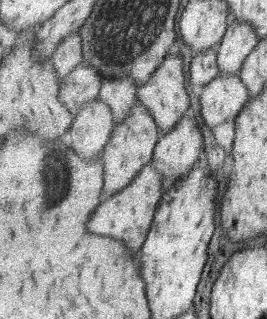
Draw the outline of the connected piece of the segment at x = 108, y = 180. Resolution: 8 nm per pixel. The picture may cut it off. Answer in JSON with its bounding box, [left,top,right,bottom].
[103,101,161,199]

